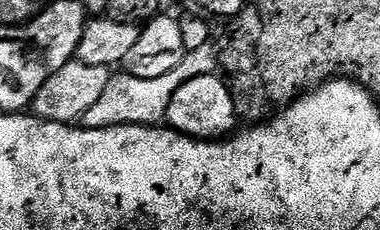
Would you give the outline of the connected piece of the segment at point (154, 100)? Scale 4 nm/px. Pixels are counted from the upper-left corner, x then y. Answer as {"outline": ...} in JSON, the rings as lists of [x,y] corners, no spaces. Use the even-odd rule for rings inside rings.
{"outline":[[[212,43],[199,46],[199,50],[186,52],[180,66],[171,74],[163,78],[135,78],[128,74],[114,75],[109,82],[107,98],[102,100],[99,110],[94,110],[83,117],[84,127],[87,128],[114,128],[120,124],[156,125],[165,120],[165,111],[171,106],[171,98],[175,98],[175,90],[183,86],[183,82],[191,82],[191,78],[211,76],[218,71],[217,49]]]}

